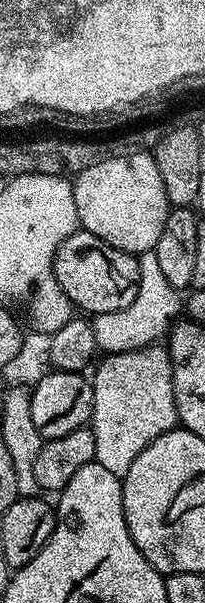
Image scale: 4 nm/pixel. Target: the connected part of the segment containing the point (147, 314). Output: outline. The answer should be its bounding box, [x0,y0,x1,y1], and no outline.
[92,251,180,354]

